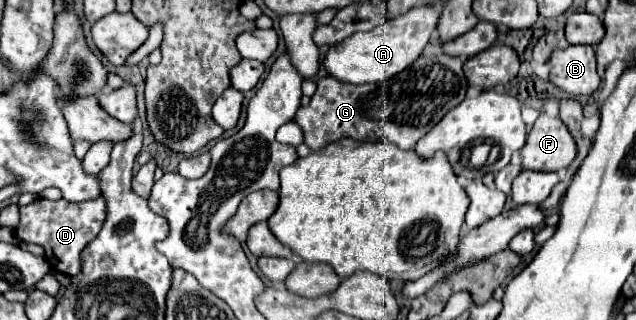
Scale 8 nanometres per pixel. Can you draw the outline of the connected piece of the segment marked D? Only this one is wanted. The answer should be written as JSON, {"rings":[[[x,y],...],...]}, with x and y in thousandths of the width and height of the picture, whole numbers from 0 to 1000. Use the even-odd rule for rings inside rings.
{"rings":[[[57,622],[53,634],[31,647],[31,703],[25,709],[25,741],[41,759],[57,759],[69,772],[69,803],[85,847],[104,859],[126,853],[126,784],[148,747],[148,734],[160,716],[167,684],[167,628],[148,622],[132,634],[110,634],[104,622],[75,628]]]}

